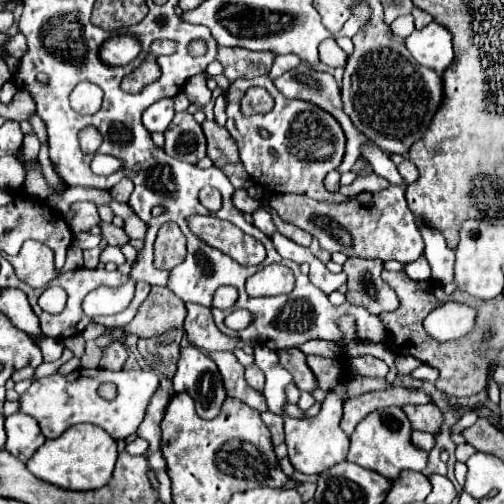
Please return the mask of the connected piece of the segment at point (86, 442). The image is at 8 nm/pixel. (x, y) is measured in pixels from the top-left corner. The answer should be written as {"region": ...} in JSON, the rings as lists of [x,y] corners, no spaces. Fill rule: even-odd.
{"region":[[[76,424],[70,426],[62,436],[46,440],[36,450],[36,454],[26,462],[26,466],[36,478],[48,484],[54,484],[64,490],[84,492],[84,490],[98,490],[110,482],[116,456],[118,456],[116,440],[110,434],[106,434],[102,428],[94,424]]]}

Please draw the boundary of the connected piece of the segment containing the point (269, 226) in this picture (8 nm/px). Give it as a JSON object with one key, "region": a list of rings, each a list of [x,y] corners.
{"region":[[[258,208],[258,210],[252,214],[252,220],[254,220],[254,226],[260,228],[266,236],[272,236],[272,234],[276,232],[276,226],[272,224],[270,214],[268,214],[266,210],[262,210],[262,208]]]}

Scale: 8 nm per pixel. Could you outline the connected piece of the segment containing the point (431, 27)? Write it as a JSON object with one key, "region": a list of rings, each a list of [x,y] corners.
{"region":[[[430,22],[428,26],[414,30],[404,42],[418,64],[432,68],[438,74],[442,74],[454,58],[452,34],[436,22]]]}

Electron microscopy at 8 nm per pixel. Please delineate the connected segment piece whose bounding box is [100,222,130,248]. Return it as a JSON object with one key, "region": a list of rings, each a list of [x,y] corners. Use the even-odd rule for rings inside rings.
{"region":[[[102,222],[102,236],[106,238],[106,242],[110,244],[110,246],[124,246],[124,244],[128,244],[130,242],[130,238],[128,238],[128,234],[122,230],[122,228],[116,228],[114,224],[106,224],[106,222]]]}

